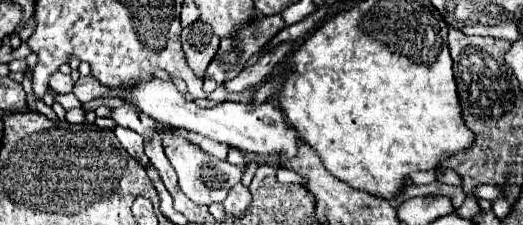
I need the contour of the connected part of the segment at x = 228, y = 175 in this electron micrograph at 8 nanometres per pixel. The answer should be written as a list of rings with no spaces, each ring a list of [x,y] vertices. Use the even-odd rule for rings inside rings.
[[[172,129],[162,131],[162,145],[164,145],[164,153],[170,161],[170,165],[174,167],[176,175],[178,175],[178,185],[182,189],[182,193],[192,199],[198,205],[210,205],[210,203],[222,203],[228,195],[228,191],[242,179],[242,175],[246,173],[248,165],[244,167],[236,167],[230,165],[226,161],[216,159],[210,153],[204,153],[196,143],[178,137],[172,133]]]

